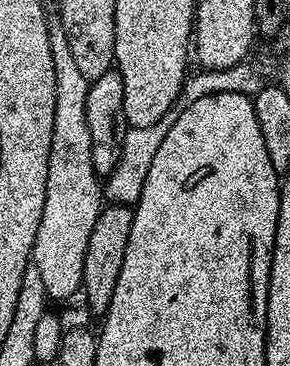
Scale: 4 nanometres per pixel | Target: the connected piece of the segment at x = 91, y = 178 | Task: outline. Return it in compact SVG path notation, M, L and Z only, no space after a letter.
M64 40L51 44L51 61L55 64L55 132L51 132L51 160L47 160L47 192L43 200L43 216L35 232L31 263L39 268L48 297L78 297L83 280L83 260L87 260L87 244L91 228L103 209L103 186L93 167L93 141L87 132L87 92L89 82L79 72Z

